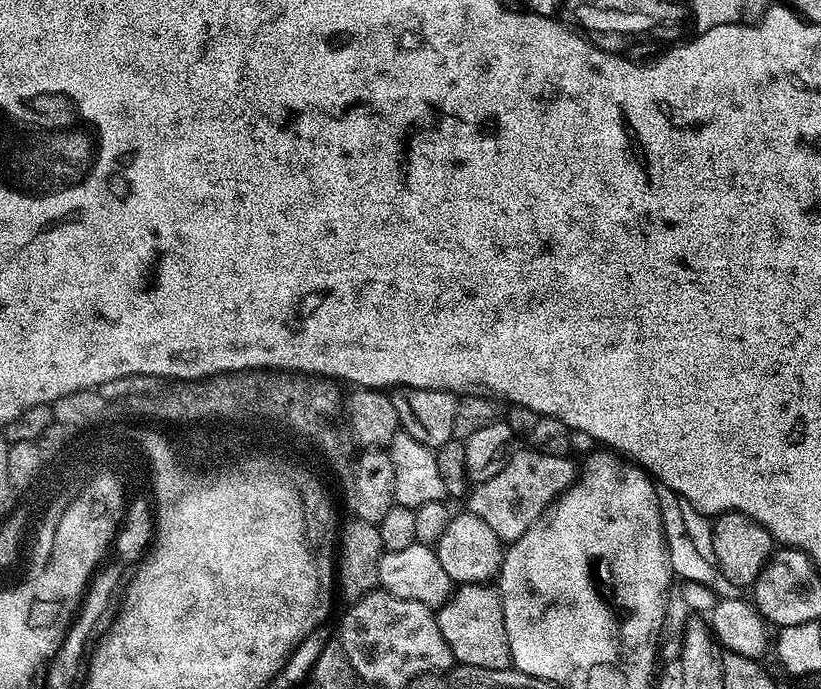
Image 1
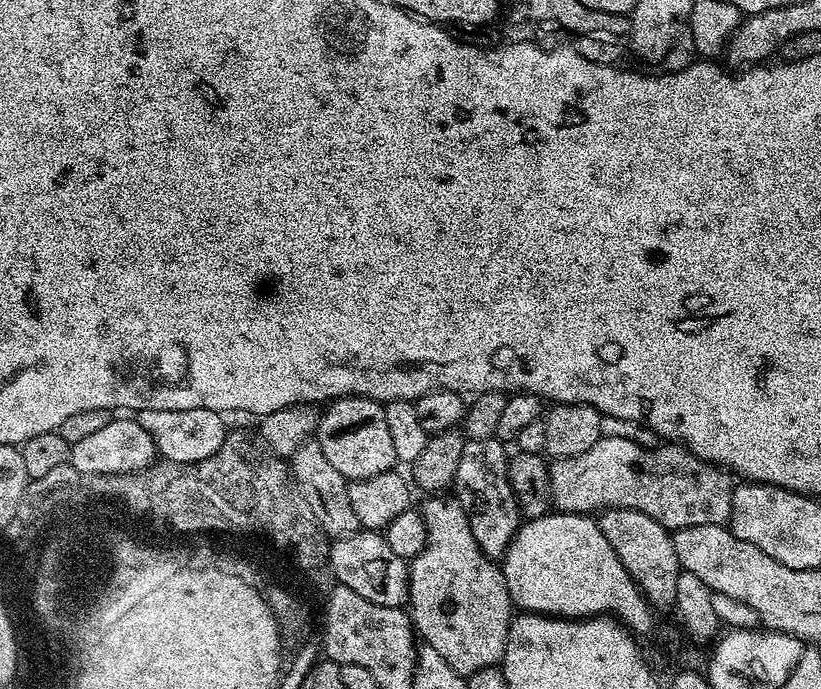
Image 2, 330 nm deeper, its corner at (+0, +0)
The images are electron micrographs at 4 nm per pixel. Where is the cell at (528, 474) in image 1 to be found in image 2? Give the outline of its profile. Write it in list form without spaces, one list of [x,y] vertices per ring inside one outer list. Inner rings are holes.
[[[601,436],[586,454],[556,458],[551,463],[548,468],[548,495],[551,507],[558,512],[596,514],[605,508],[636,508],[669,530],[707,524],[727,525],[732,518],[733,477],[719,464],[698,458],[682,444],[660,442],[655,448],[639,448],[626,438]]]

